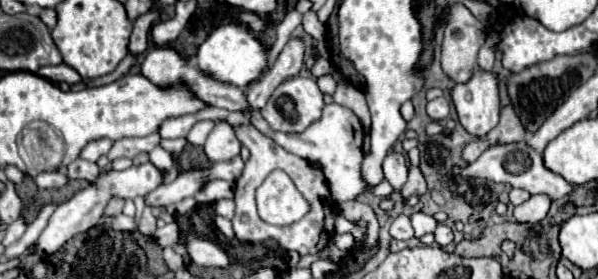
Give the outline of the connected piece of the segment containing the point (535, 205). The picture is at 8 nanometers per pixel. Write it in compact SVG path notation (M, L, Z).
M531 195L525 203L517 205L513 209L513 217L519 221L519 223L539 223L541 219L545 219L547 211L549 211L549 195Z

